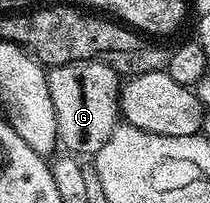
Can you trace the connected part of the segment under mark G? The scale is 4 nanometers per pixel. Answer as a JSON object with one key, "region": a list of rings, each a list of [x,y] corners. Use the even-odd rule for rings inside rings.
{"region":[[[83,59],[58,65],[48,71],[50,101],[54,101],[56,137],[65,152],[76,157],[95,156],[106,145],[110,133],[118,126],[120,114],[121,76],[100,60]]]}

